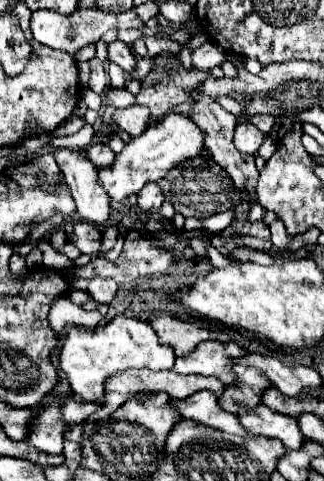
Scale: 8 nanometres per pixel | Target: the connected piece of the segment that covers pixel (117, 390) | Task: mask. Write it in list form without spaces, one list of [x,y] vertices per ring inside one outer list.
[[[123,371],[121,375],[113,375],[113,379],[109,379],[107,383],[107,395],[105,395],[101,403],[101,407],[91,415],[90,418],[101,421],[110,417],[125,401],[129,401],[131,397],[143,393],[167,393],[173,399],[187,399],[189,395],[209,389],[213,391],[217,397],[221,397],[221,393],[225,391],[225,385],[217,379],[217,377],[205,377],[205,375],[179,375],[175,371]]]

